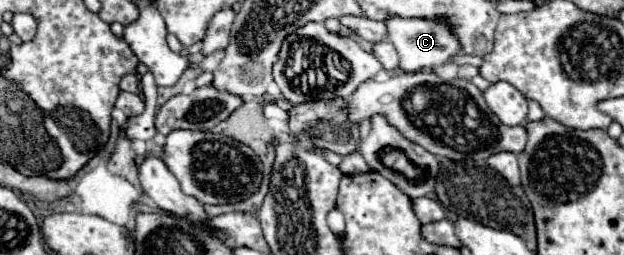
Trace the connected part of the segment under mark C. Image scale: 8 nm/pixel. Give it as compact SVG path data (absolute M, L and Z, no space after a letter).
M388 18L388 40L396 46L400 56L400 68L406 72L418 72L424 68L442 66L450 56L460 54L456 36L442 22L424 22L418 18Z

